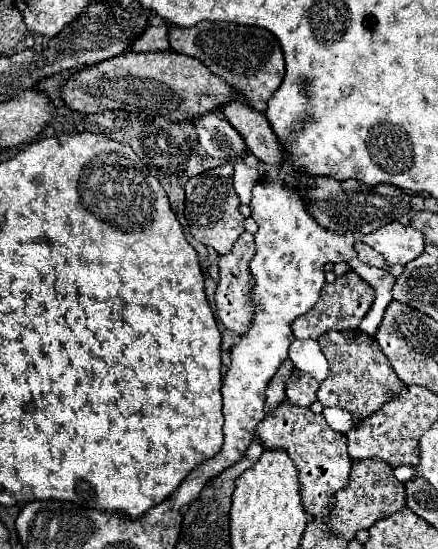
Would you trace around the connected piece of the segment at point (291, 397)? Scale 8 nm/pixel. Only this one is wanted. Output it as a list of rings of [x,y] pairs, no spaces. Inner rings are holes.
[[[294,370],[286,386],[286,402],[298,406],[312,406],[316,402],[316,390],[318,382],[314,378],[300,370]]]

